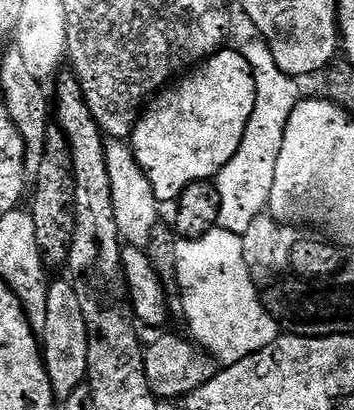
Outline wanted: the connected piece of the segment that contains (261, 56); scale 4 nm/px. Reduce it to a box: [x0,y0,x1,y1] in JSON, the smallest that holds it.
[217,42,301,236]

